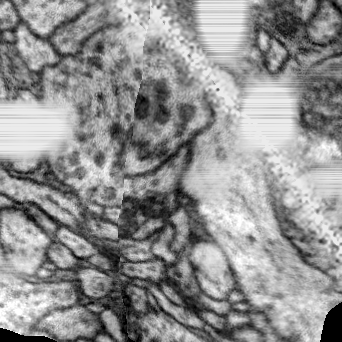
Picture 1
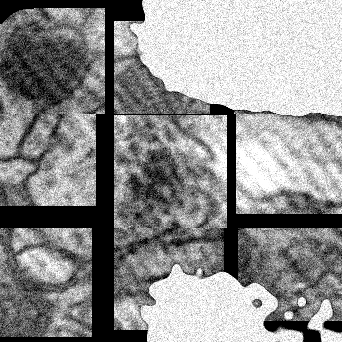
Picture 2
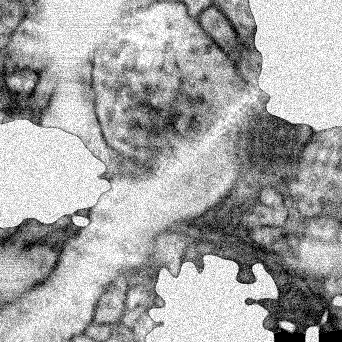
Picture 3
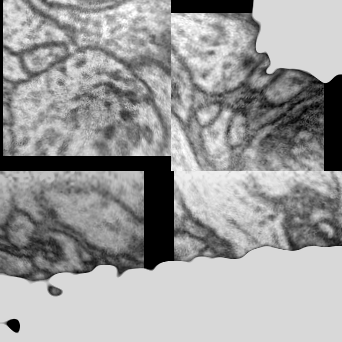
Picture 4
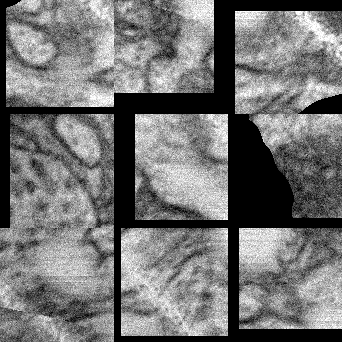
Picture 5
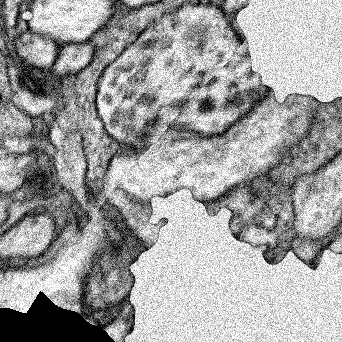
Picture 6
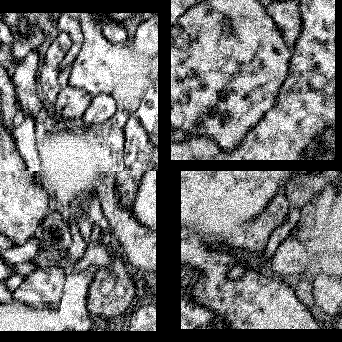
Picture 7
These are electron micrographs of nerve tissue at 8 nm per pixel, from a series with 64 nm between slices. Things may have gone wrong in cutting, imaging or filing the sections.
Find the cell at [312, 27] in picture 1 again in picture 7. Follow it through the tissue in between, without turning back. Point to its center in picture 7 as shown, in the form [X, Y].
[331, 294]

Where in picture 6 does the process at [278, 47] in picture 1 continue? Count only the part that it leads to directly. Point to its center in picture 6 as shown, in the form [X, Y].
[238, 210]

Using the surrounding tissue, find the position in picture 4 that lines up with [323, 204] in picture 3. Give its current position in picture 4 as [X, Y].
[243, 57]

